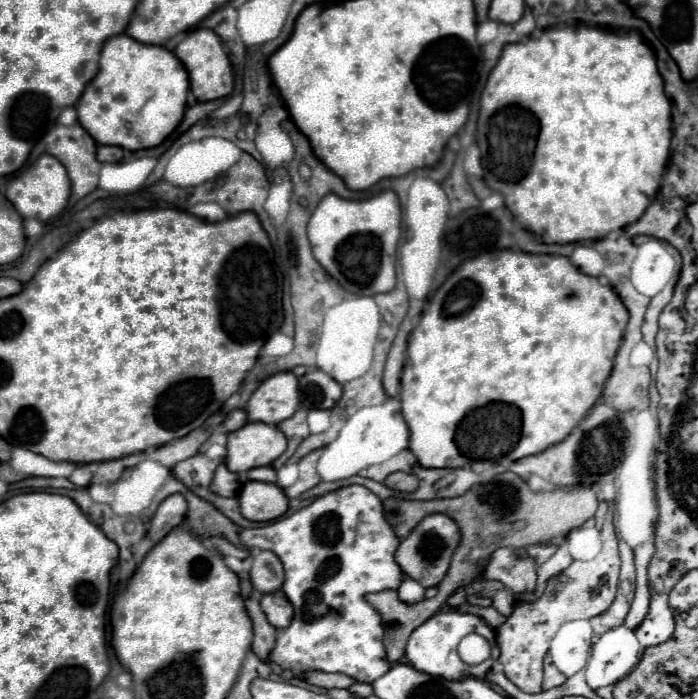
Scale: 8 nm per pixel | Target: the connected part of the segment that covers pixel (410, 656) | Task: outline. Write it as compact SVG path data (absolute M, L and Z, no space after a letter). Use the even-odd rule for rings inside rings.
M446 611L446 613L438 613L434 615L432 619L428 619L426 623L422 623L412 635L410 635L410 641L408 641L408 647L406 647L406 663L410 667L414 667L416 671L420 673L426 673L426 675L434 675L434 677L444 677L448 681L456 681L456 679L464 679L464 677L476 677L476 679L484 679L484 675L490 671L492 663L498 659L498 647L496 647L496 637L494 637L494 631L492 627L488 627L482 619L478 617L472 617L472 615L466 615L466 613L460 613L460 611ZM470 633L476 633L476 635L482 635L490 645L492 645L492 655L490 659L486 659L484 663L478 663L478 665L466 665L460 657L458 657L458 643L462 641L462 637L470 635Z

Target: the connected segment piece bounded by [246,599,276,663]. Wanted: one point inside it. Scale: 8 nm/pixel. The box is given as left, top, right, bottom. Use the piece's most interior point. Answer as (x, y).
(264, 634)

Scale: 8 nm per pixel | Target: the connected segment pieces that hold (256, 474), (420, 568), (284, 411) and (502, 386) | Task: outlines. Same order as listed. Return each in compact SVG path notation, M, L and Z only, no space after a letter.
M256 467L248 471L248 479L252 481L266 481L266 483L276 483L276 471L272 467Z
M428 515L400 543L396 551L396 563L400 565L400 569L406 573L406 576L418 581L422 587L436 587L444 579L450 567L452 553L456 551L458 545L460 545L460 529L456 521L450 519L448 515Z
M276 373L268 377L250 397L246 411L250 421L276 425L298 409L298 379L294 373Z
M496 251L484 253L476 259L464 261L446 283L432 295L426 311L422 313L420 323L410 333L408 339L408 355L400 377L400 405L402 417L410 429L410 451L418 459L418 463L426 469L458 469L470 467L474 461L494 461L502 459L518 461L528 455L538 455L540 451L560 443L570 435L570 431L584 419L590 407L602 393L602 387L612 371L612 361L616 349L620 345L624 327L628 323L628 311L620 303L620 297L612 287L604 287L596 277L588 277L580 273L568 257L560 255L530 255L524 251Z

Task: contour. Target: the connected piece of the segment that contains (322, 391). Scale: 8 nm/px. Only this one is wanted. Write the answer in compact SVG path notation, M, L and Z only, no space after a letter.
M320 369L300 377L300 401L306 409L330 409L338 403L340 395L342 385Z

